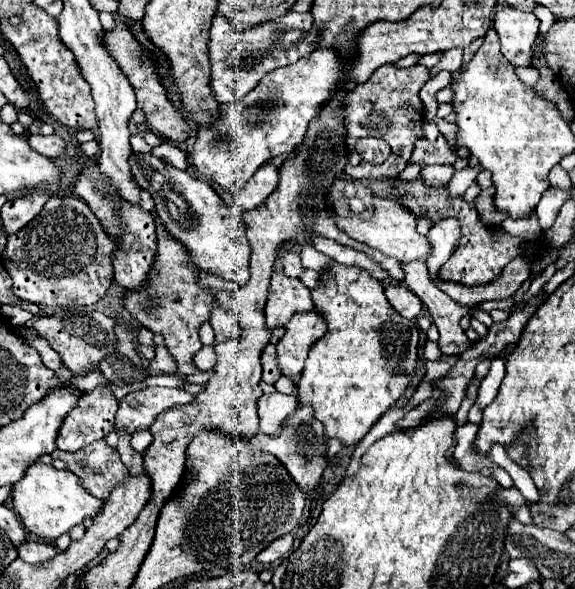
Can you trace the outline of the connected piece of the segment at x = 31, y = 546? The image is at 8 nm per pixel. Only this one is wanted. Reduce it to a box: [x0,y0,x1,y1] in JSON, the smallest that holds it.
[18,541,58,563]

